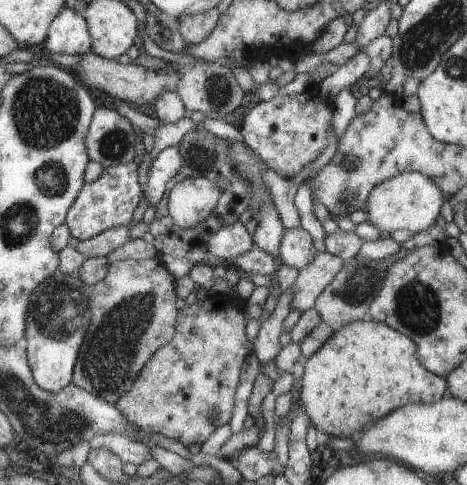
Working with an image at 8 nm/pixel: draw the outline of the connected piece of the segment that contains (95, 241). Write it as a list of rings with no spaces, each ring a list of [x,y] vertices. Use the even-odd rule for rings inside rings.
[[[134,223],[130,224],[130,226],[113,227],[104,230],[97,236],[78,242],[75,249],[86,257],[106,257],[131,240],[130,229]]]

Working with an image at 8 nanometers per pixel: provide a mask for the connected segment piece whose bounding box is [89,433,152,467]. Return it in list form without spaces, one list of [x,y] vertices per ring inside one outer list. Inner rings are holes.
[[[105,433],[93,437],[89,443],[92,450],[104,450],[106,448],[106,450],[110,450],[110,453],[118,456],[122,462],[132,462],[138,467],[142,462],[152,459],[146,444],[132,441],[124,435]]]

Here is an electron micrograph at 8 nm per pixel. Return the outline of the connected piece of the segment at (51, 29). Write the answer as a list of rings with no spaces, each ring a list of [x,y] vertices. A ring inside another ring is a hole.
[[[62,8],[48,26],[43,45],[52,53],[82,55],[91,52],[92,40],[86,20],[76,10]]]

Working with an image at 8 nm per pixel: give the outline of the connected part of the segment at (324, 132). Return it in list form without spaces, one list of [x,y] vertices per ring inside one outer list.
[[[310,92],[293,96],[276,95],[268,102],[260,101],[240,123],[240,134],[247,146],[284,179],[295,177],[304,166],[314,162],[328,142],[328,130],[333,119],[331,102]]]

